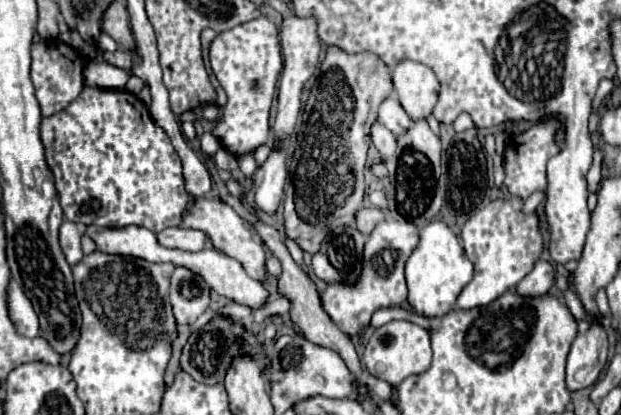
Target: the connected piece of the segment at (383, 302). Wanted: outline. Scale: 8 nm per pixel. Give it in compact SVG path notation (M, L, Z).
M381 221L369 235L363 251L363 271L361 277L353 285L327 283L325 289L319 291L321 307L331 317L331 321L349 337L361 335L377 309L397 307L407 301L407 285L403 277L405 261L415 249L419 237L417 227L413 223L399 221Z

